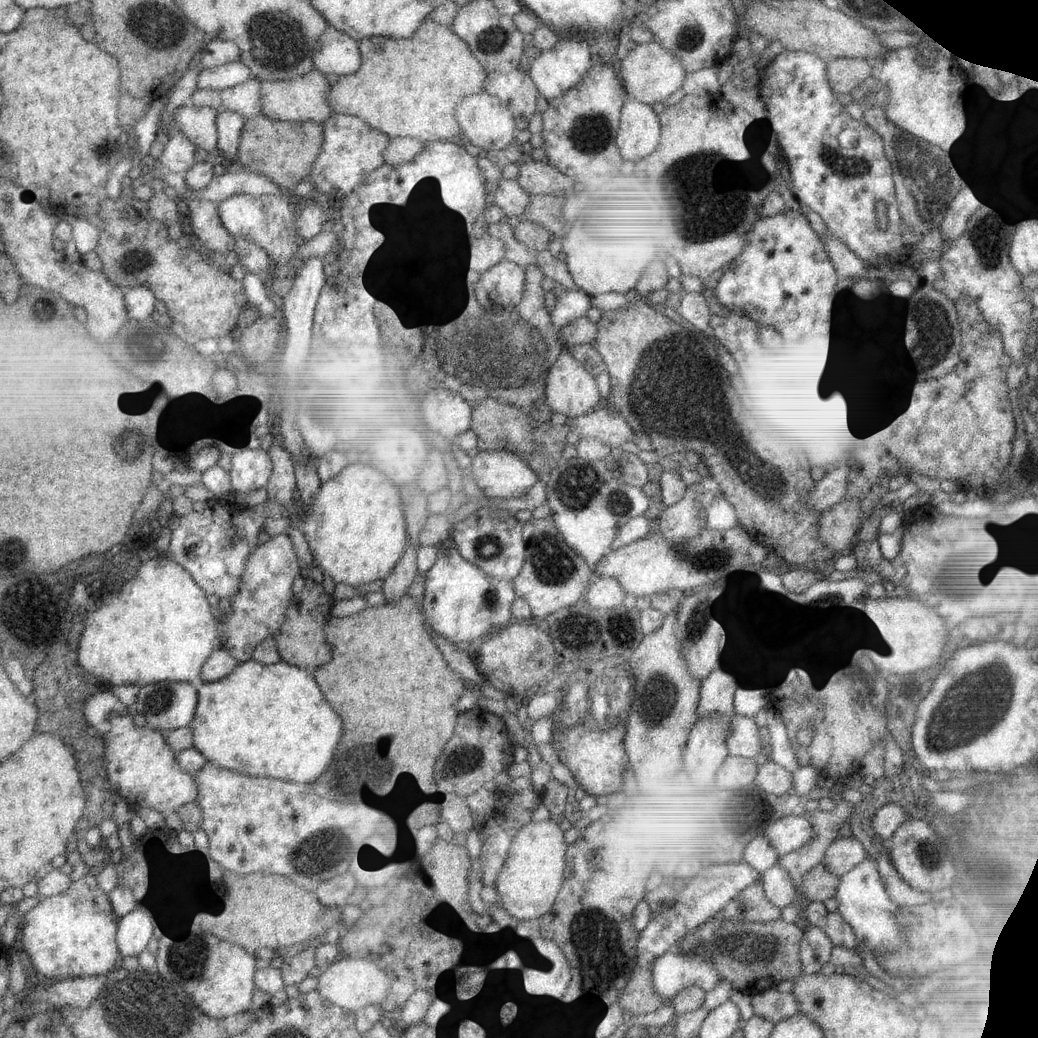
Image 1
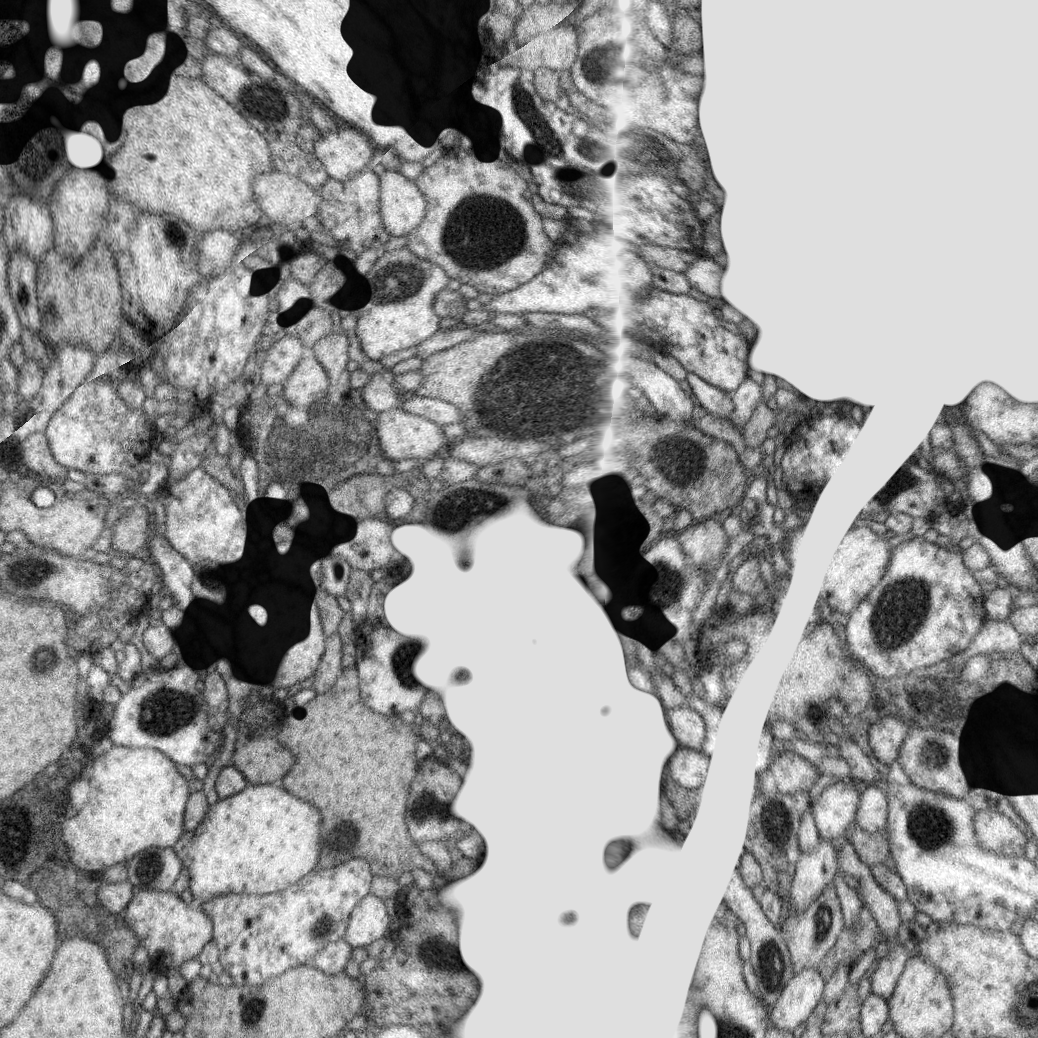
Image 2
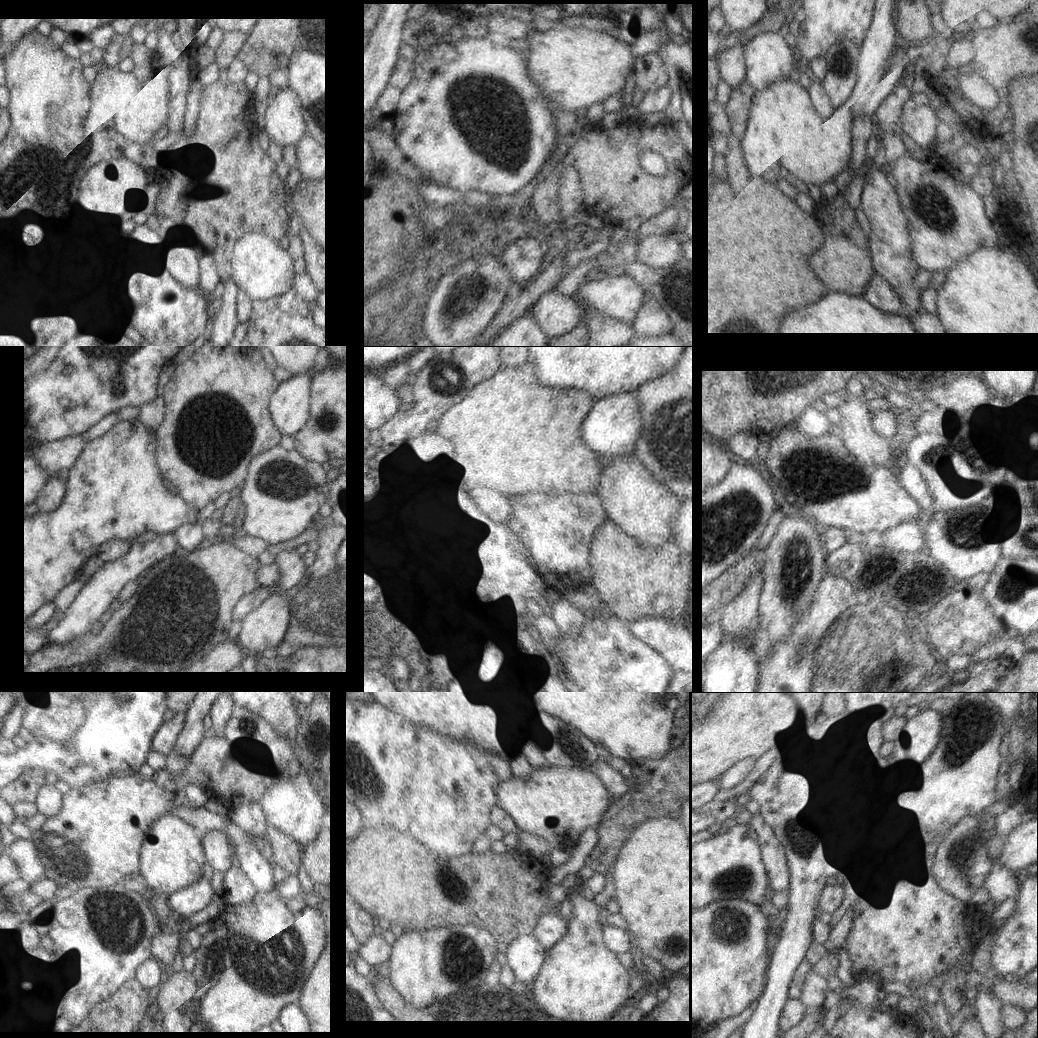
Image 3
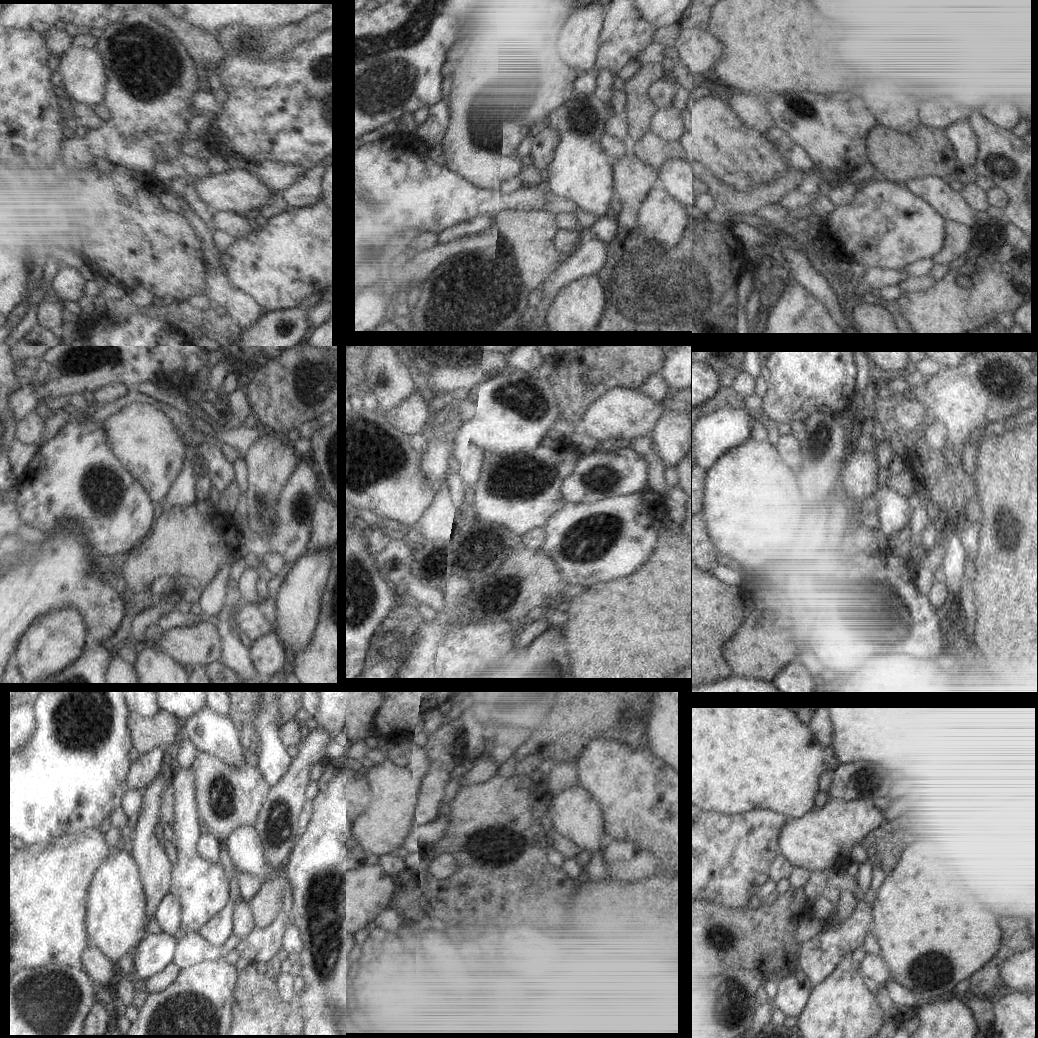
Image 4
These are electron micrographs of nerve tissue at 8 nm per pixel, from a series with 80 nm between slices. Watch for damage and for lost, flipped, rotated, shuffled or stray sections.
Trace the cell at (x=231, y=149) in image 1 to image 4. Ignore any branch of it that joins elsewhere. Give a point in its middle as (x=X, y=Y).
(x=960, y=135)

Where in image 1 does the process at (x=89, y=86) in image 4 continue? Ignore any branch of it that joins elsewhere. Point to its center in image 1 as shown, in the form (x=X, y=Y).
(x=1029, y=248)

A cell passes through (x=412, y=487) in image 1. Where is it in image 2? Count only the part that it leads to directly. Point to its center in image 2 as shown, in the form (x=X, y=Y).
(x=331, y=614)

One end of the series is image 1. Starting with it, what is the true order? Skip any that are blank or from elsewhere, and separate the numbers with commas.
1, 3, 2, 4

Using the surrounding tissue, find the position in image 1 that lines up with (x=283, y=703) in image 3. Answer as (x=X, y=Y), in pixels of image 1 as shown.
(x=713, y=879)

